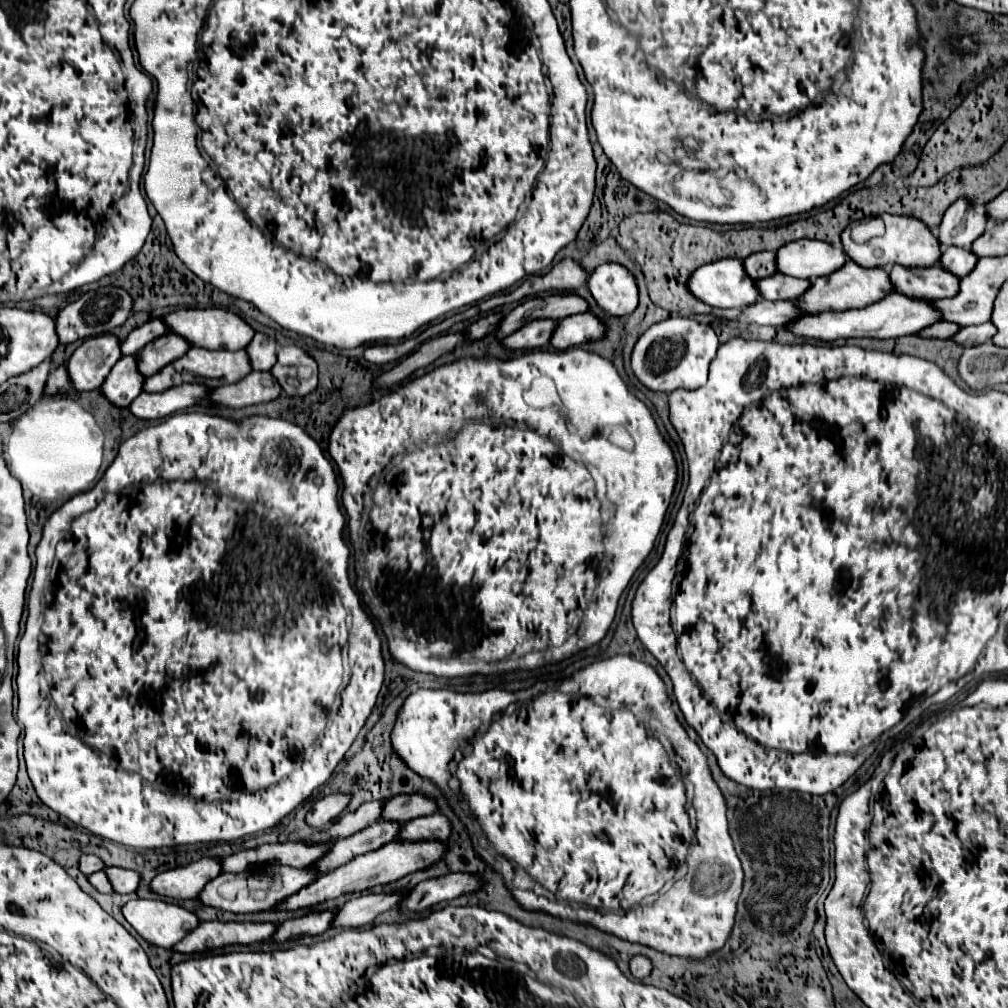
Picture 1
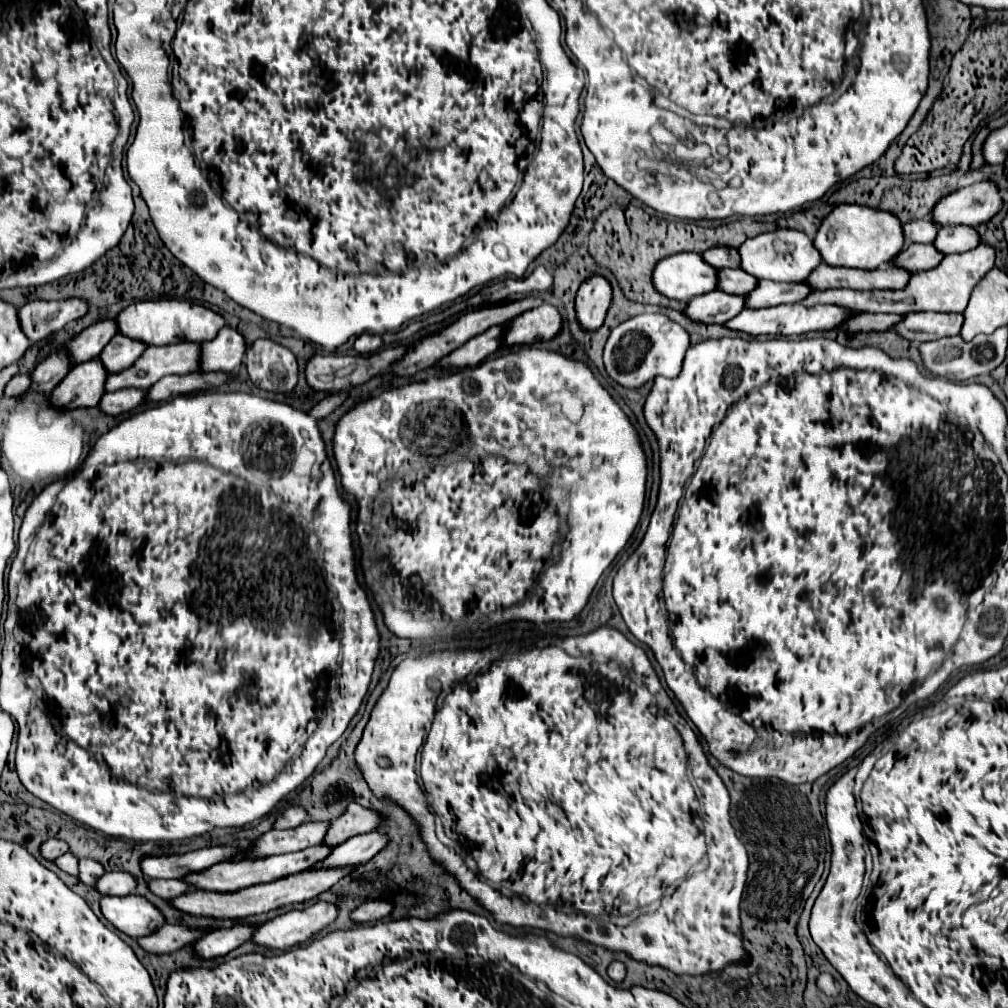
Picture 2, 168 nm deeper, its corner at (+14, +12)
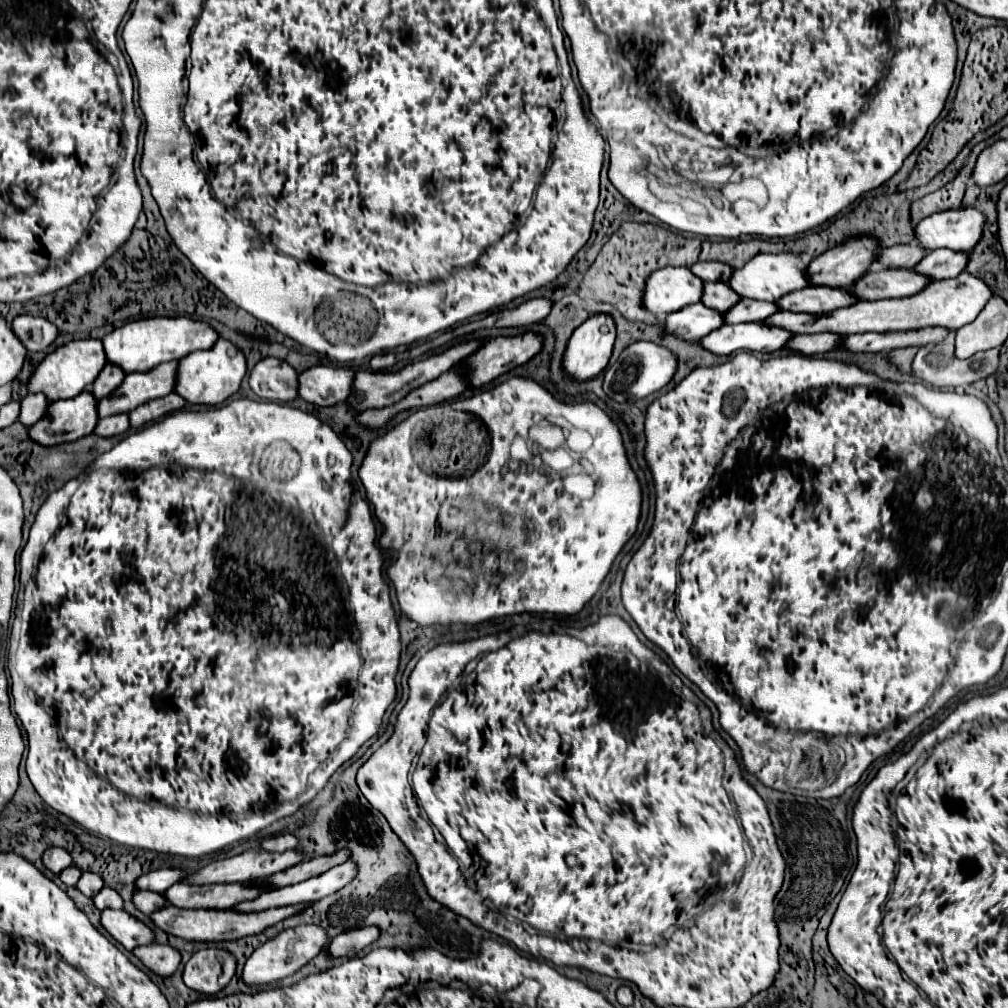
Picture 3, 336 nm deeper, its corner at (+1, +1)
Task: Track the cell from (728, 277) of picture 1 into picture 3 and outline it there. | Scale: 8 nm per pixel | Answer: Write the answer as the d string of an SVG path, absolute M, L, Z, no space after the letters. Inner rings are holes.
M666 267L654 271L644 285L642 305L654 315L670 315L702 297L702 279L688 267Z

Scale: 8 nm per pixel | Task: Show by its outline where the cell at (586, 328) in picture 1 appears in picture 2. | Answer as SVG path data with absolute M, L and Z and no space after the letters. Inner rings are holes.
M551 304L527 310L509 326L505 334L505 346L513 344L537 344L543 340L555 338L563 328L563 318L559 310Z

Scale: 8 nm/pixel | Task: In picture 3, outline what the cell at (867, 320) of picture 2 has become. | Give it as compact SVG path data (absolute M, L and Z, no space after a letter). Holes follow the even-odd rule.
M816 333L816 335L794 335L790 339L790 345L784 345L790 351L798 351L804 355L814 355L814 353L826 353L838 345L840 337L834 333Z

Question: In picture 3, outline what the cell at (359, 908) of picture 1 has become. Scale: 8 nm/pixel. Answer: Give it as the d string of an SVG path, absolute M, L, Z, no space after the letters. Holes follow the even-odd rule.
M300 925L296 929L286 929L280 935L276 935L274 939L260 945L250 955L250 959L246 961L244 971L242 971L242 981L246 985L266 985L266 983L274 983L284 977L290 977L302 965L306 965L312 957L316 957L326 947L326 943L328 943L326 933L316 925Z

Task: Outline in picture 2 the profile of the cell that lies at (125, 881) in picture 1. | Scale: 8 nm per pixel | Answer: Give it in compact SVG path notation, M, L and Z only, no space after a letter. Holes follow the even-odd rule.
M83 858L83 860L79 862L79 880L81 880L83 884L95 886L97 880L99 880L103 874L105 874L105 868L103 868L97 860L93 860L93 858Z

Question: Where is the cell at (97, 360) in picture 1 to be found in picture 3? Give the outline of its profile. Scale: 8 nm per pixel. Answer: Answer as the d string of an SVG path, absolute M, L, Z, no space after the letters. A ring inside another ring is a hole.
M42 393L26 395L26 397L20 401L18 421L20 421L24 427L32 427L32 425L38 421L38 417L44 417L46 407L48 407L48 401L46 401L46 397L42 397Z

